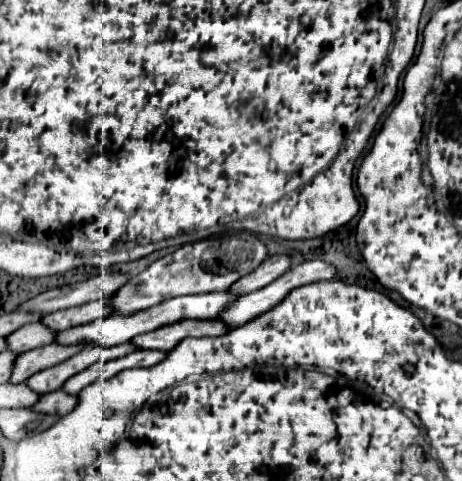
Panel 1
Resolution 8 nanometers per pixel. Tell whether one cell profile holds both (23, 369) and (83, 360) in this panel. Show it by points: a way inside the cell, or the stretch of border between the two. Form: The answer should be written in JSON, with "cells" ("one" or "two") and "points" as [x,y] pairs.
{"cells":"two","points":[[25,383],[34,373],[70,359],[76,353],[80,353],[83,348]]}

